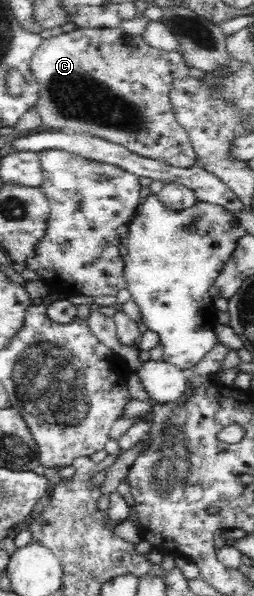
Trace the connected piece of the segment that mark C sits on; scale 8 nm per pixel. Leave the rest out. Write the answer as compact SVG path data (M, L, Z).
M77 27L73 31L63 32L60 35L51 36L46 39L44 38L33 53L29 71L34 74L37 82L41 84L35 109L40 114L42 127L48 127L48 129L50 129L50 127L52 127L52 129L64 129L64 131L70 131L70 129L72 129L74 132L88 133L94 137L105 139L110 143L117 143L118 145L124 146L133 154L142 155L142 157L164 162L174 167L191 168L196 165L196 156L191 144L191 139L189 138L188 132L184 129L184 126L181 126L180 122L175 118L171 97L169 96L172 83L174 83L176 79L188 79L191 77L190 66L184 61L180 52L156 49L148 45L142 35L130 35L125 33L122 27Z

